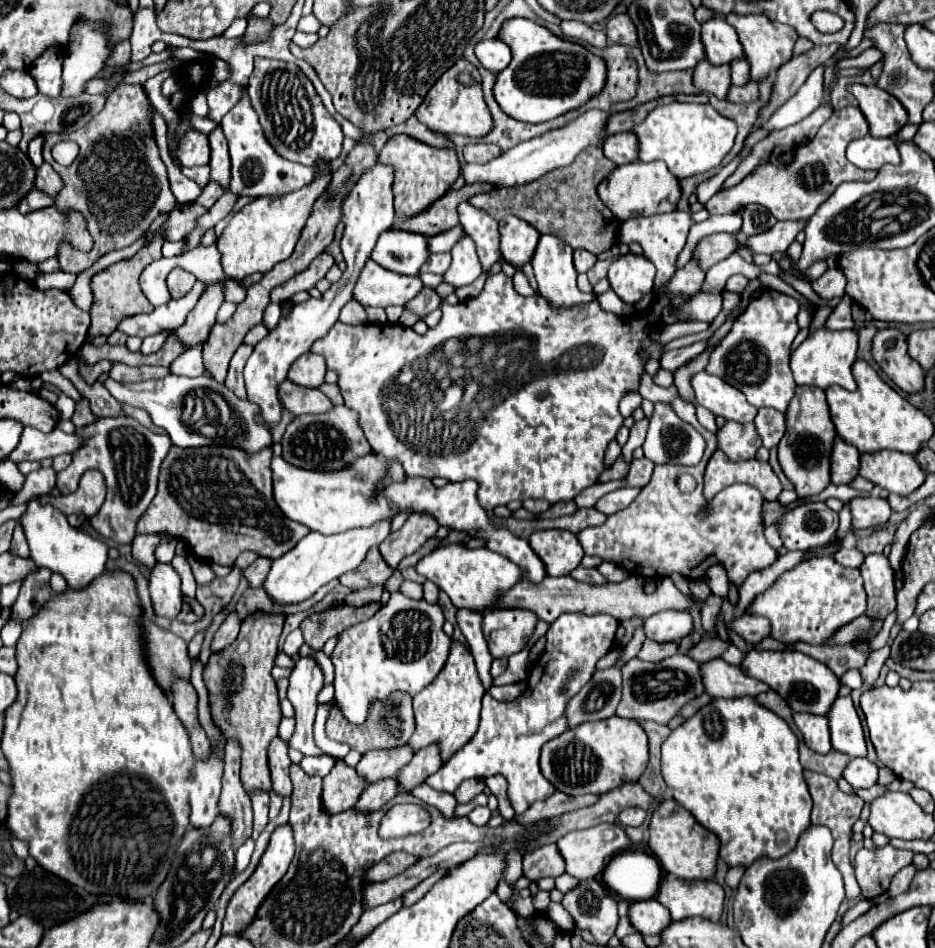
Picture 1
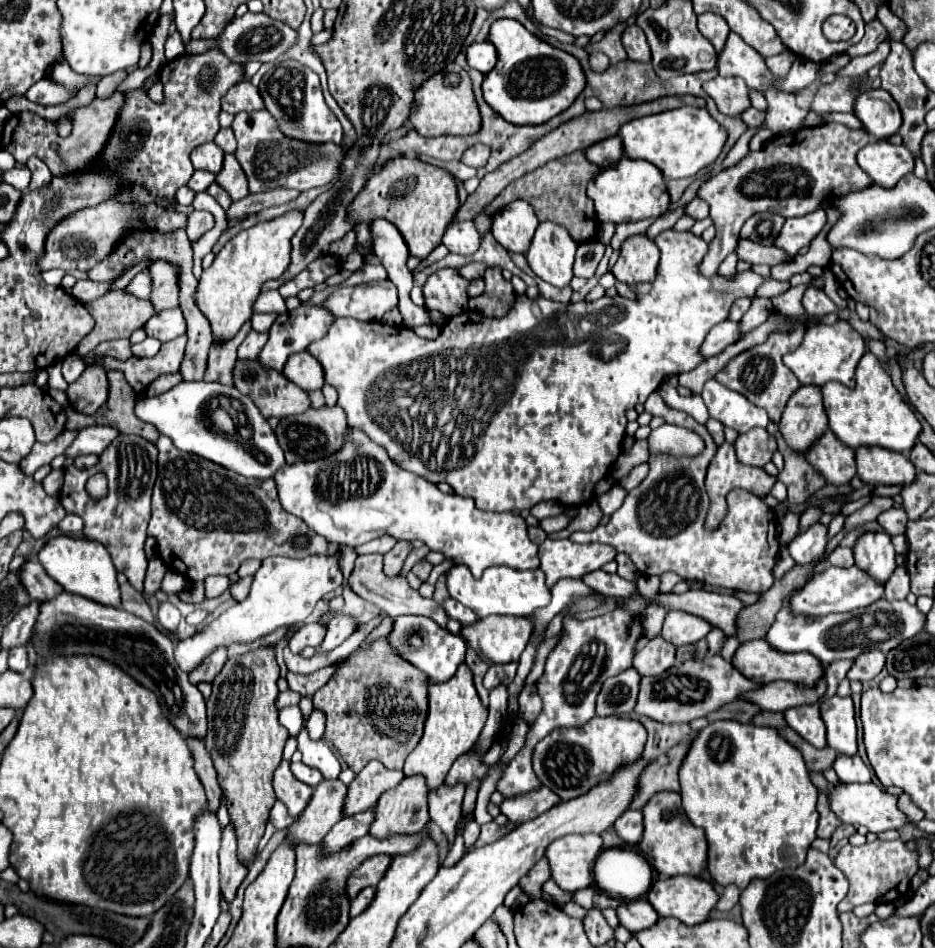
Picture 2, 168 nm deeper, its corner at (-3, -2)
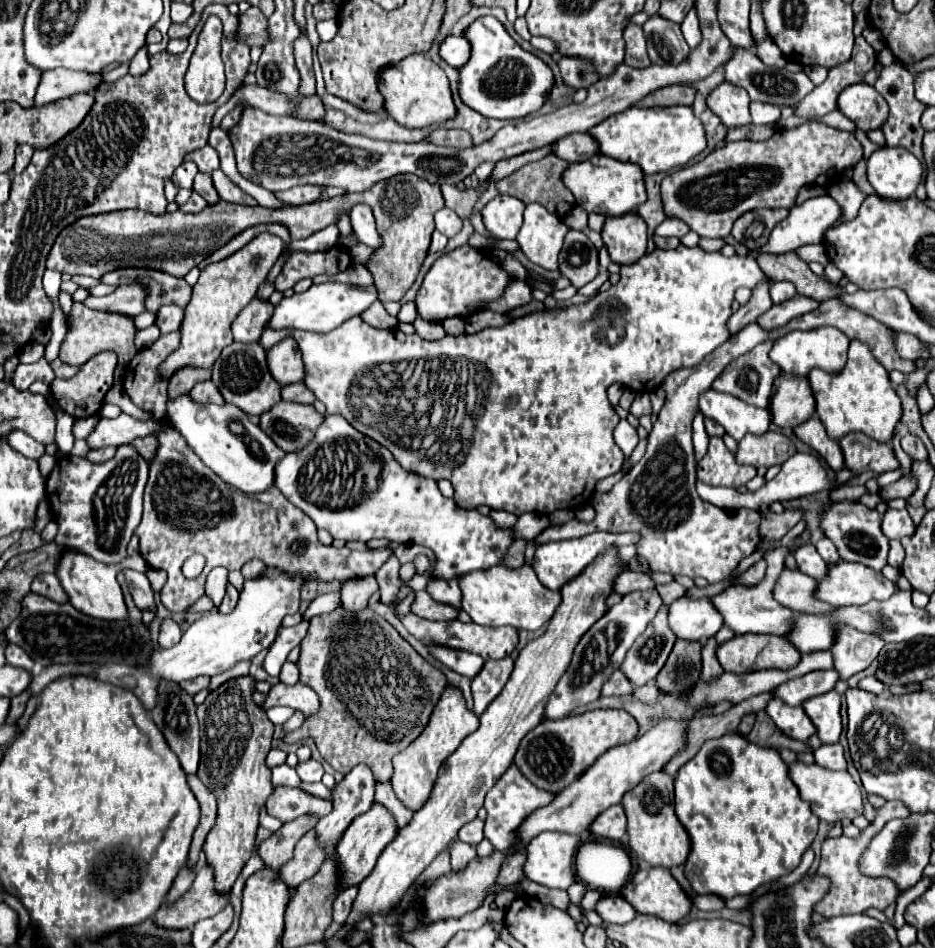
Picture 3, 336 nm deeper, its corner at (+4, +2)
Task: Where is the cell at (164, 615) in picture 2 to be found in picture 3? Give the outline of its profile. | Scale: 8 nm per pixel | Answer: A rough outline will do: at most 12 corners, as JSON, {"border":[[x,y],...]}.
{"border":[[173,618],[161,620],[159,646],[171,648],[181,638],[181,628]]}

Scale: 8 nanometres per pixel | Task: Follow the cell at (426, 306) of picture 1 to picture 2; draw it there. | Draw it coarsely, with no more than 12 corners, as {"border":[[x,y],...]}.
{"border":[[458,268],[424,284],[430,310],[452,318],[468,310],[470,280]]}

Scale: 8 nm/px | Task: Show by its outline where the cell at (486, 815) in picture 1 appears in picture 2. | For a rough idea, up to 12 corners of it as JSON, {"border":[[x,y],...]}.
{"border":[[466,824],[462,838],[466,850],[472,850],[478,840],[478,824]]}

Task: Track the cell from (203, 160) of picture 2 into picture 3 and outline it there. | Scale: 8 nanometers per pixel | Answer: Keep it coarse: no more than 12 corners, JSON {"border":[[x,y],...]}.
{"border":[[209,144],[187,154],[199,172],[219,168],[219,154]]}

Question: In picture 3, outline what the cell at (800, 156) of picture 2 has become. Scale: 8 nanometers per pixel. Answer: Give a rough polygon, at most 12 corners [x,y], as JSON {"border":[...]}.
{"border":[[821,122],[729,142],[661,182],[665,214],[725,238],[863,160]]}

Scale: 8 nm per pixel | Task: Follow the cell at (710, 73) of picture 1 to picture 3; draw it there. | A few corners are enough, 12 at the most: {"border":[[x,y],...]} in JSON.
{"border":[[721,82],[707,106],[727,128],[751,122],[749,94]]}

